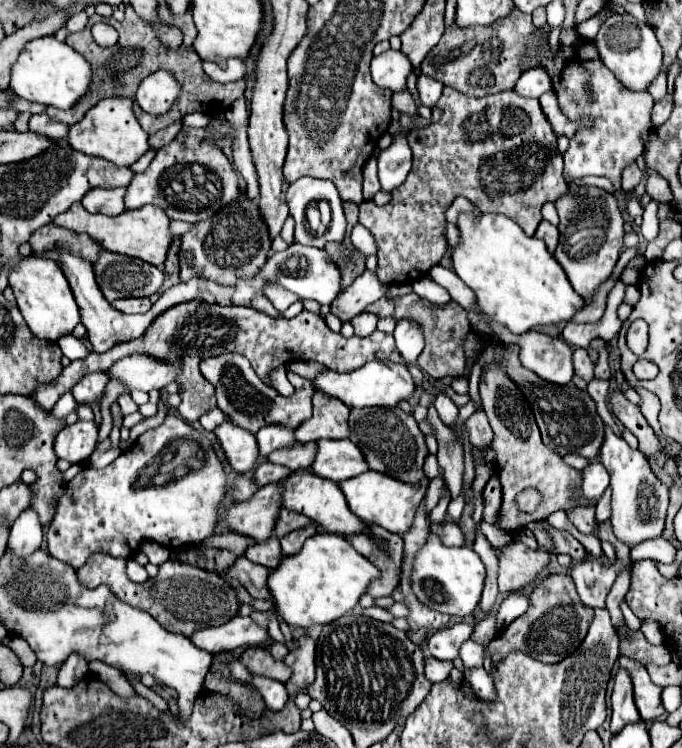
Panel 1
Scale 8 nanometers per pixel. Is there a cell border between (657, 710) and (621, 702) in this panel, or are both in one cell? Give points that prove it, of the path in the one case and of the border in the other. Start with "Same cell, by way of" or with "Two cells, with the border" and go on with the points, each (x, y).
Two cells, with the border (621, 668), (626, 668), (630, 672), (630, 677), (632, 678), (633, 683), (634, 699), (641, 718)

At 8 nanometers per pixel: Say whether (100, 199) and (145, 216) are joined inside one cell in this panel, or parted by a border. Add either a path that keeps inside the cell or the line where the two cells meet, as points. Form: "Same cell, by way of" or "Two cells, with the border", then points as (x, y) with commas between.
Two cells, with the border (81, 202), (84, 209), (88, 213), (93, 214), (116, 216), (121, 215), (127, 210)

